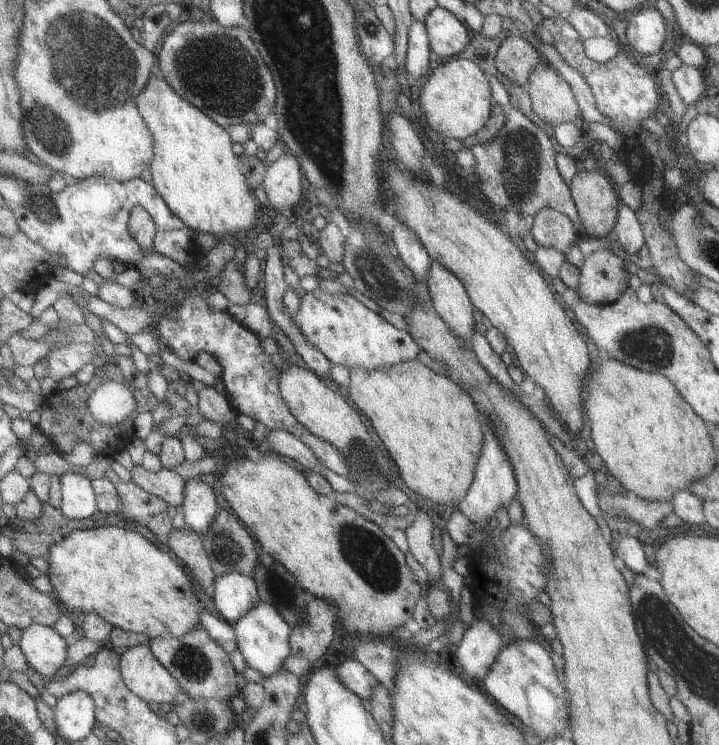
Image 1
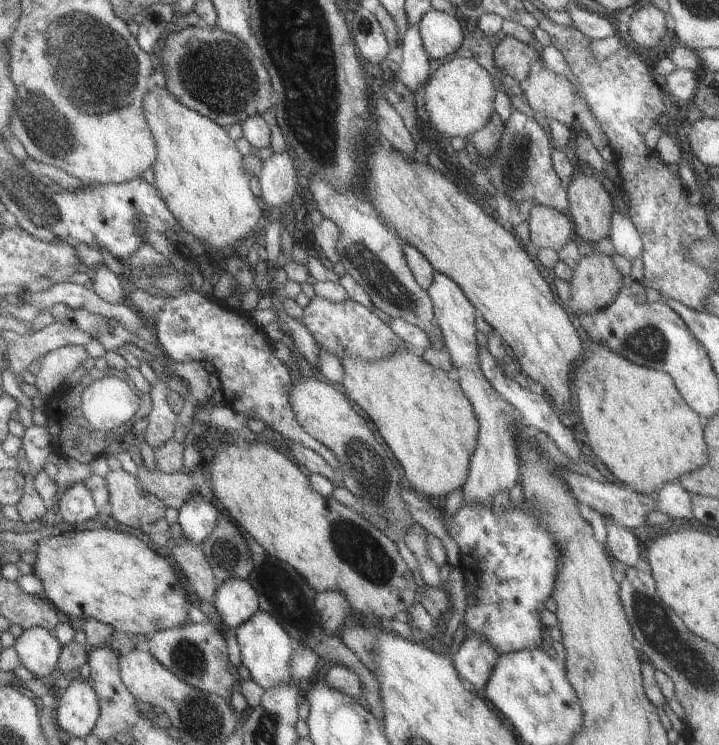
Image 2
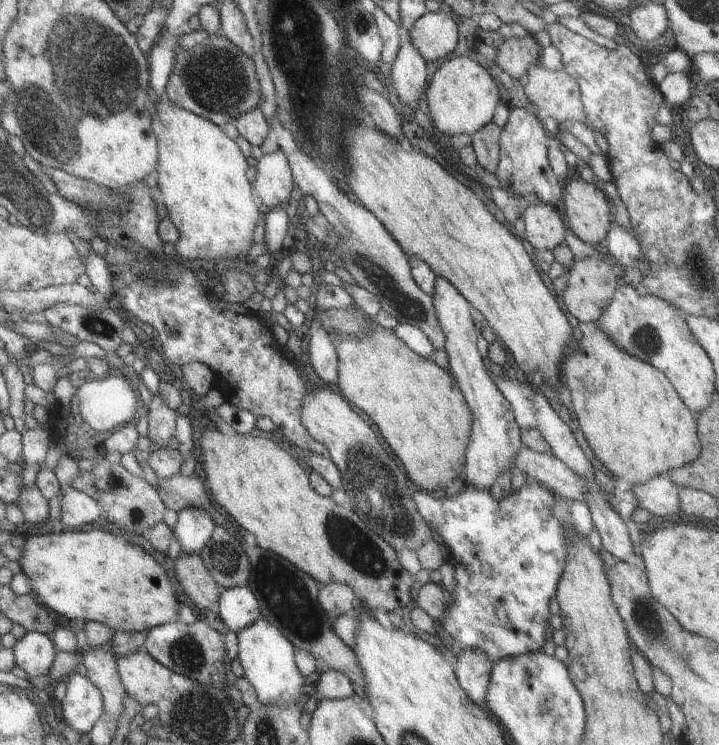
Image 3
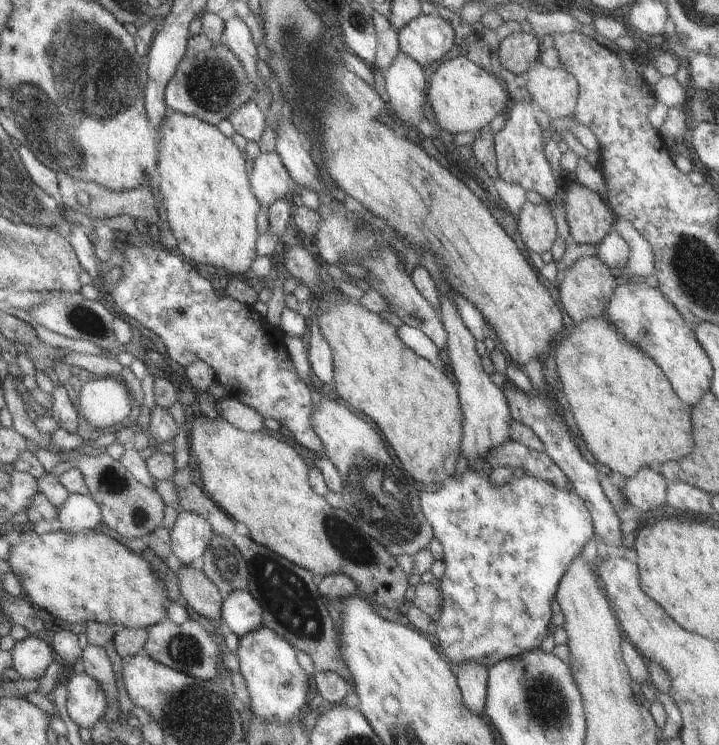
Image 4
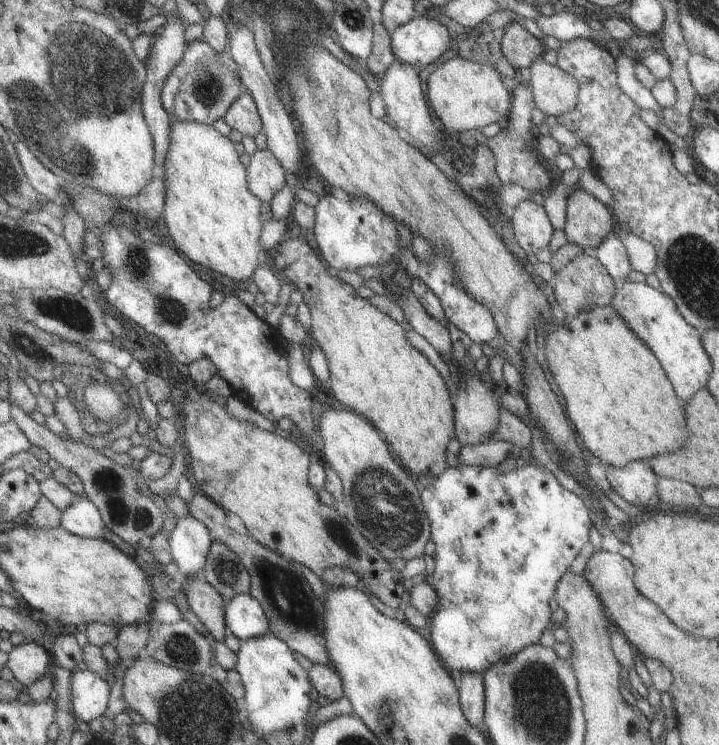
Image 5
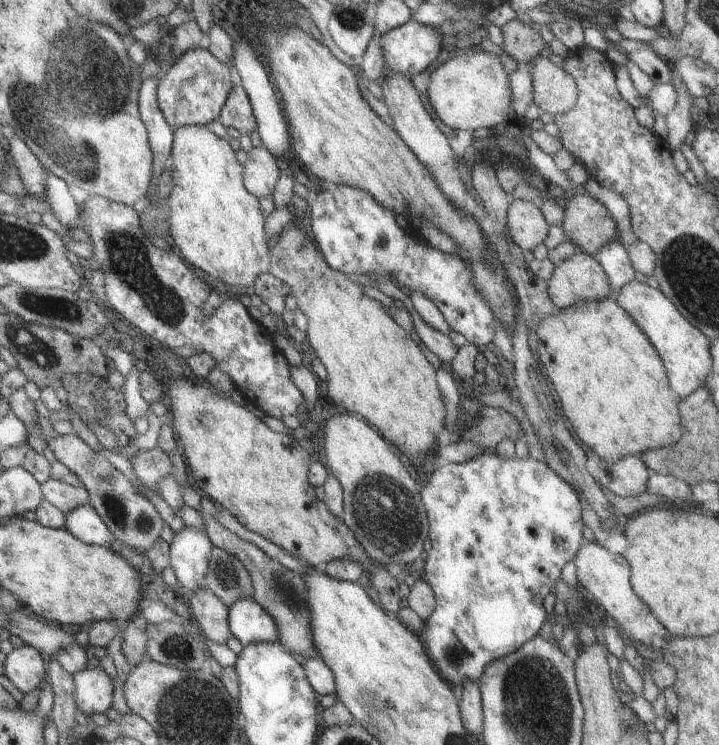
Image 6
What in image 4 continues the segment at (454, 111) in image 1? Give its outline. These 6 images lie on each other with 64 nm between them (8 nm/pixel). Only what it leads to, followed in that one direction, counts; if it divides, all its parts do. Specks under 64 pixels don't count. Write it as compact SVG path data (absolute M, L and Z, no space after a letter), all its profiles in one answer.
M465 55L444 60L431 74L424 96L427 96L434 112L437 129L447 130L451 135L479 132L496 114L507 110L510 104L504 83L482 66L469 61Z

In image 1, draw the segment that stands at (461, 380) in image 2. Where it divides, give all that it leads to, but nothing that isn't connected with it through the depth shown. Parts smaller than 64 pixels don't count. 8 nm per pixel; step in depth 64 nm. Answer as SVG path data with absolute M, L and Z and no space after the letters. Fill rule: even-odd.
M430 260L426 285L437 316L470 348L472 304L463 283L440 262ZM480 414L482 426L482 445L481 450L473 471L473 480L459 503L455 504L455 510L466 516L471 523L487 525L489 519L499 508L507 509L511 500L516 496L516 484L512 466L506 459L505 453L500 447L499 441Z

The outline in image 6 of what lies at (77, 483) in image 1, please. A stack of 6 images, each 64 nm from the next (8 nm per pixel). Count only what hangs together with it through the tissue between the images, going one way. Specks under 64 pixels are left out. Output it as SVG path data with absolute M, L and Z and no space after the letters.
M89 503L71 510L69 514L65 514L64 516L64 530L69 532L74 538L77 538L77 540L85 544L111 547L113 538L109 538L110 531Z

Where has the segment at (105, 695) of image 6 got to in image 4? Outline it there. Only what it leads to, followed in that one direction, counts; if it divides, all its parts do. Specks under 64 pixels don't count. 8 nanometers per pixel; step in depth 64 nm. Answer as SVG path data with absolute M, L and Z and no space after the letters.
M72 673L63 683L66 686L65 712L78 728L90 729L106 710L106 698L100 684L87 673Z

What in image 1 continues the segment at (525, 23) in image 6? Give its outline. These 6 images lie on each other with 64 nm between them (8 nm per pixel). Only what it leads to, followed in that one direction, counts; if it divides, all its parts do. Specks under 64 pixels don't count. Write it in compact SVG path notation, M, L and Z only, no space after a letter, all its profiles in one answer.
M511 33L500 44L494 62L496 69L511 83L525 84L528 74L542 62L540 54L518 34Z

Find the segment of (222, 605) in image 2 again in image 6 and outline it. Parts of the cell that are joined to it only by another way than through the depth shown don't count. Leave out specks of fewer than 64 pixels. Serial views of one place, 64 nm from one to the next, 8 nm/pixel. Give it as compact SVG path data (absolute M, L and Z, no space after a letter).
M251 597L228 606L226 623L231 636L241 645L277 641L273 619Z

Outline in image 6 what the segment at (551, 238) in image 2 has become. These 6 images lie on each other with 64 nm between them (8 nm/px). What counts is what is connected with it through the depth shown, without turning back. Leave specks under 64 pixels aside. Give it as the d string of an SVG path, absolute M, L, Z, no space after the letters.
M515 199L506 207L505 229L511 245L531 251L545 240L548 225L537 203Z

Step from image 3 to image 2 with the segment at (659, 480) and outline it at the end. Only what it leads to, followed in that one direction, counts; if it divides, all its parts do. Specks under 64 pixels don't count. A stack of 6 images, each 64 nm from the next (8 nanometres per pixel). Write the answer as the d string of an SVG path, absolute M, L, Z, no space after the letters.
M666 483L653 495L647 495L656 502L656 510L676 518L692 518L690 494L677 483Z

